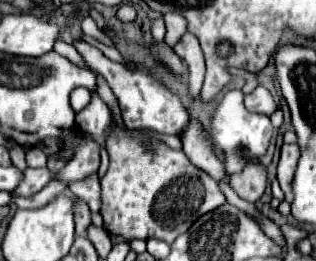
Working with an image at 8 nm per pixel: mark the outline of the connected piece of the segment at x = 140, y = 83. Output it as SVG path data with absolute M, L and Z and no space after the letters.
M74 42L74 48L82 54L82 58L86 60L86 64L92 70L100 72L106 78L106 82L110 84L112 92L118 98L120 112L122 112L122 120L124 120L124 126L128 130L146 128L146 130L154 130L154 132L160 132L160 134L178 136L186 128L186 124L190 122L190 110L162 82L154 80L148 74L126 70L122 64L116 64L116 62L108 60L96 46L90 46L86 42Z

